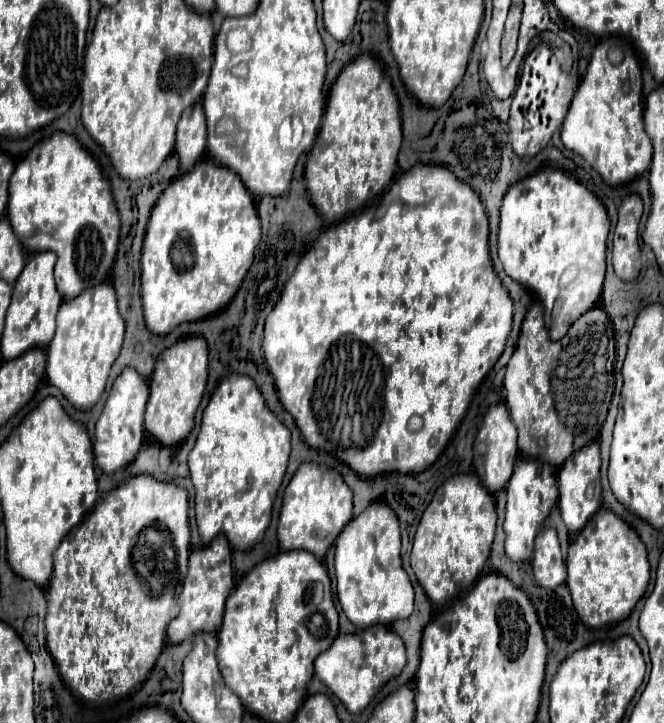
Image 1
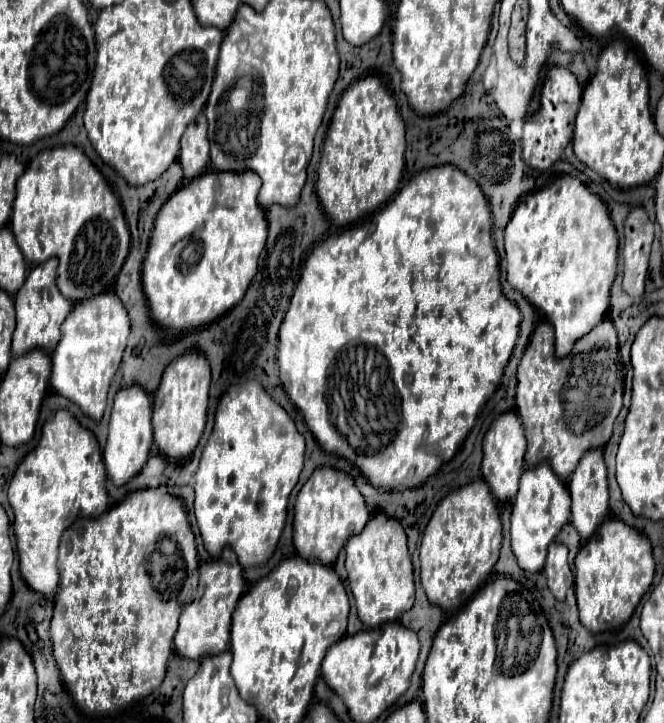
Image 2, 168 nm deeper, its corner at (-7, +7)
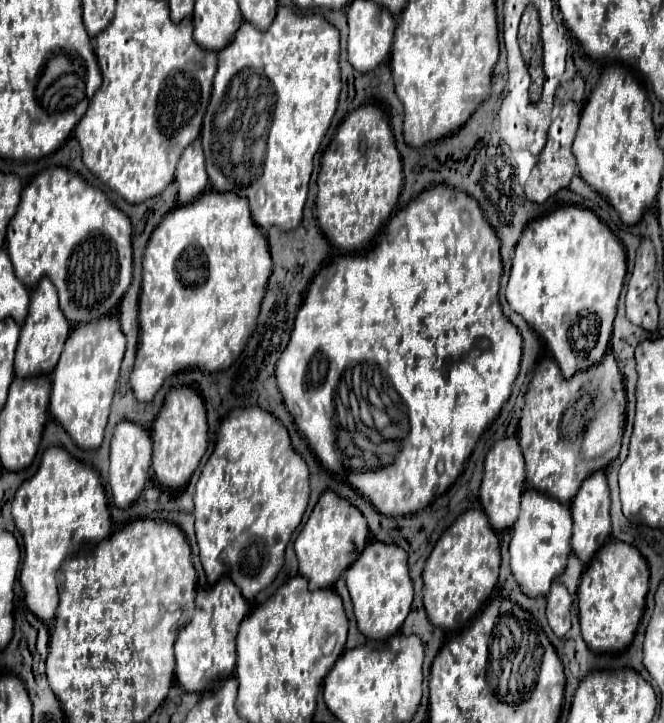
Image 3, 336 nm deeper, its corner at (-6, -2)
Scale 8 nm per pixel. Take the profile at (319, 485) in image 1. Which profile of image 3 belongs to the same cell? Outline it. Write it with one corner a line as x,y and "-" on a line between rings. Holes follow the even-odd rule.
326,491
322,493
308,523
302,527
294,543
300,575
308,579
310,589
328,589
356,561
358,553
366,549
368,541
370,535
362,513
354,509
346,499
338,497
334,491

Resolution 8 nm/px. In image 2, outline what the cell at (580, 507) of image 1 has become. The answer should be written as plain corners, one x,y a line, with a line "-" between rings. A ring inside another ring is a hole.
591,448
583,454
579,460
575,472
569,478
569,492
571,492
571,522
581,534
583,540
589,540
593,532
599,528
599,524
607,518
609,514
609,494
607,494
607,470
603,464
603,450
601,448

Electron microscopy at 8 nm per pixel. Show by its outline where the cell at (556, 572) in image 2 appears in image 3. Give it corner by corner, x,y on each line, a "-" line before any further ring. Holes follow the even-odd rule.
554,581
552,583
552,591
548,593
548,623
550,629
554,631
556,637
564,637
570,629
570,605
572,605
572,595
568,593
568,589
560,583

